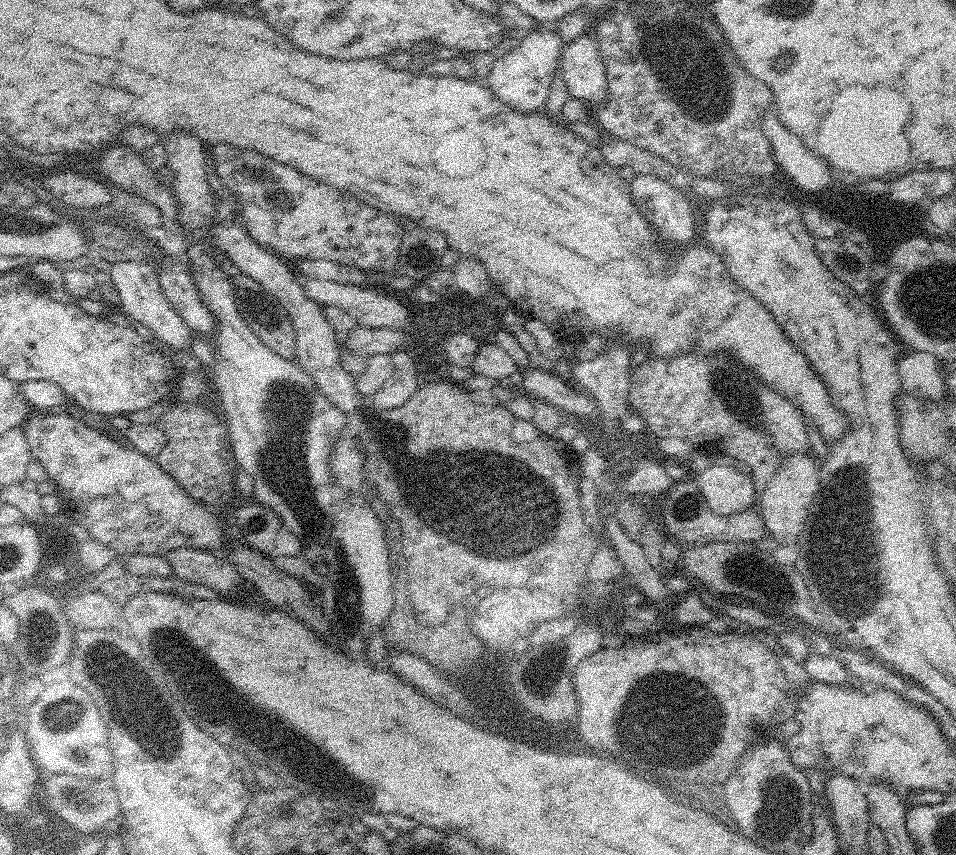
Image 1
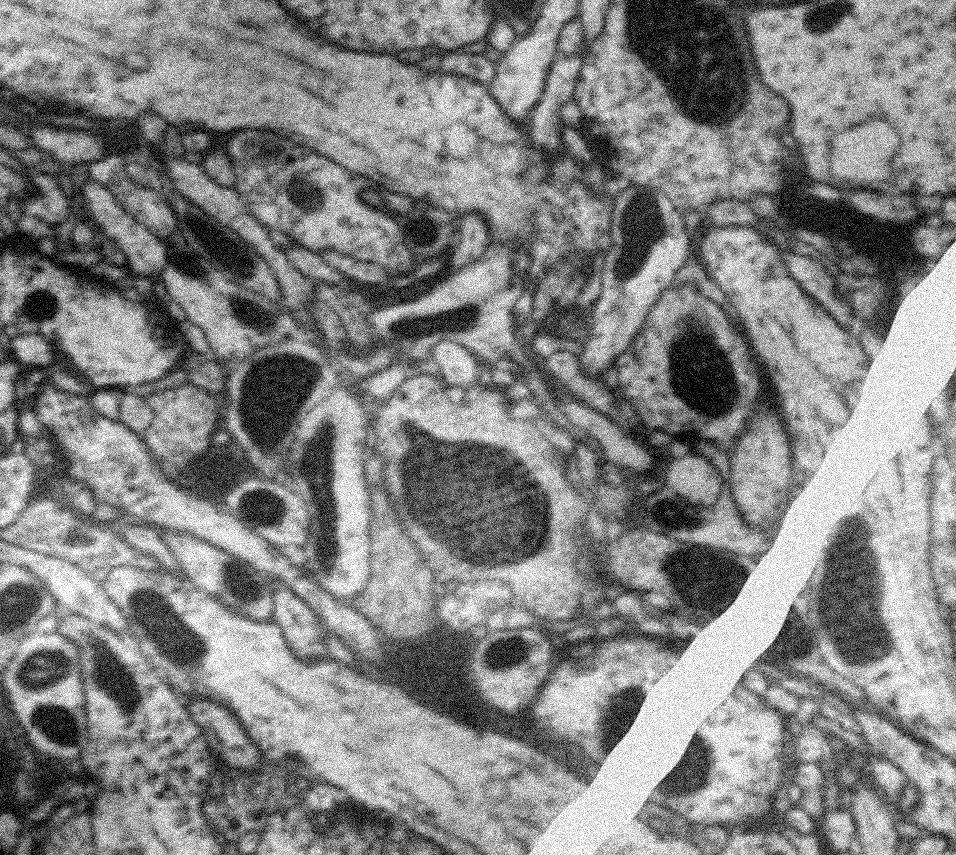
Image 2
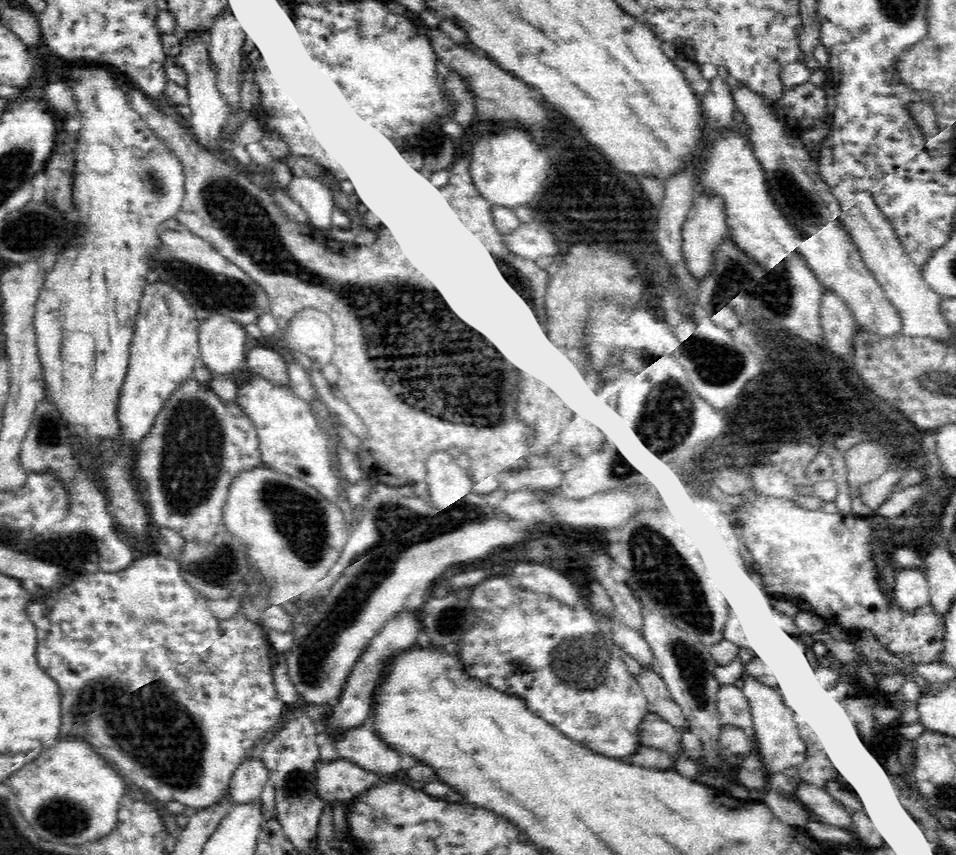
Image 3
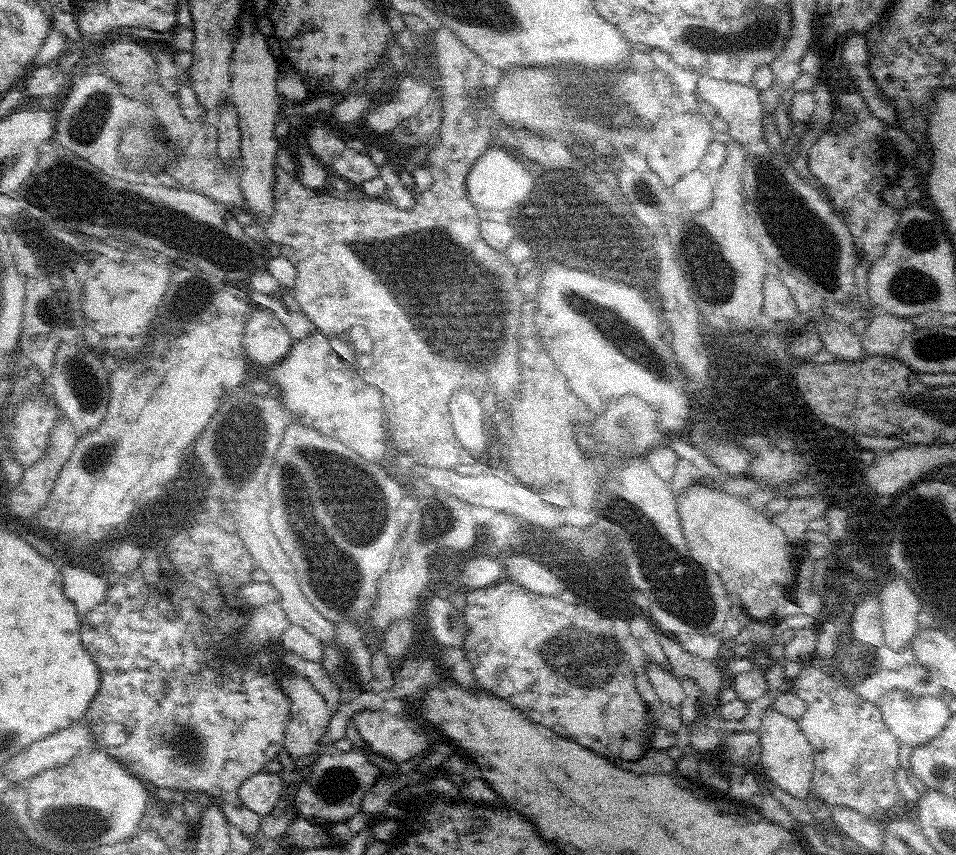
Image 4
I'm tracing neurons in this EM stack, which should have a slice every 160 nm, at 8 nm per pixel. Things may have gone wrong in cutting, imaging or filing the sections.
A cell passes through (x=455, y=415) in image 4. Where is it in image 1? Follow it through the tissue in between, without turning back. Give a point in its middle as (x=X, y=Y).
(x=461, y=346)

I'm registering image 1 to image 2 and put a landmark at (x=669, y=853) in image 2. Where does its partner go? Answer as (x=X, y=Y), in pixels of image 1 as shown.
(x=680, y=820)

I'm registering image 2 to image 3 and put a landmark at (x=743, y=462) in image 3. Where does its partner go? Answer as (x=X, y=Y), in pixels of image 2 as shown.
(x=223, y=426)

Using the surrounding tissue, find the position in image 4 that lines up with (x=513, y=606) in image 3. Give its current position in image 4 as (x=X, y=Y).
(x=522, y=614)

